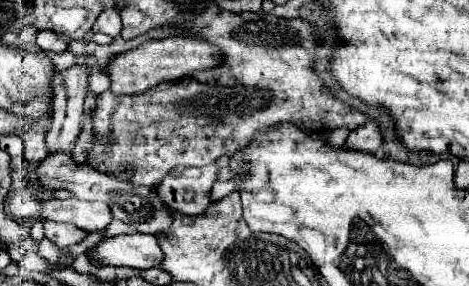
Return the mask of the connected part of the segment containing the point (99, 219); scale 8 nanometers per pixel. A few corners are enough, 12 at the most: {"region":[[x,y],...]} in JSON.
{"region":[[56,192],[40,218],[74,224],[90,234],[112,220],[106,202]]}

